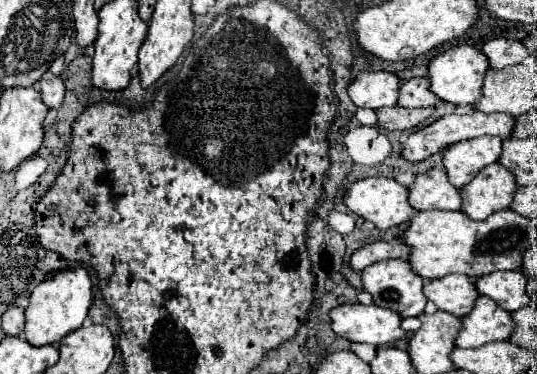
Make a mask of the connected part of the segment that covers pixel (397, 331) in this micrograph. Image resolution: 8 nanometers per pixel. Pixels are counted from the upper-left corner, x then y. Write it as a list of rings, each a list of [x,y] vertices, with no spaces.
[[[341,304],[329,312],[329,318],[333,332],[349,342],[385,346],[405,338],[401,316],[375,304]]]

